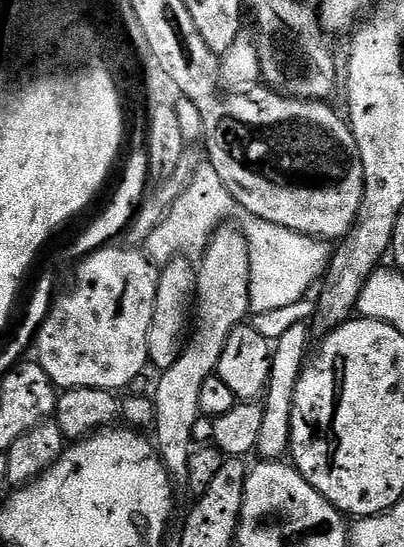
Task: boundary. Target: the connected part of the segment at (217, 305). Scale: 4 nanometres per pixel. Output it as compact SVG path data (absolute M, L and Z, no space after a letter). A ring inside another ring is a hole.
M219 225L213 231L212 237L206 244L204 253L196 266L196 314L198 319L193 319L192 333L185 343L186 351L175 360L169 367L162 371L160 388L156 388L156 396L152 399L154 403L154 423L153 429L158 429L158 442L156 449L158 457L162 460L162 465L166 467L171 479L175 483L185 483L190 477L190 455L192 447L190 441L193 440L194 425L200 419L200 388L204 388L204 380L208 380L218 369L218 361L226 347L226 341L230 333L238 326L243 325L245 314L251 313L250 309L250 253L246 236L237 225Z

